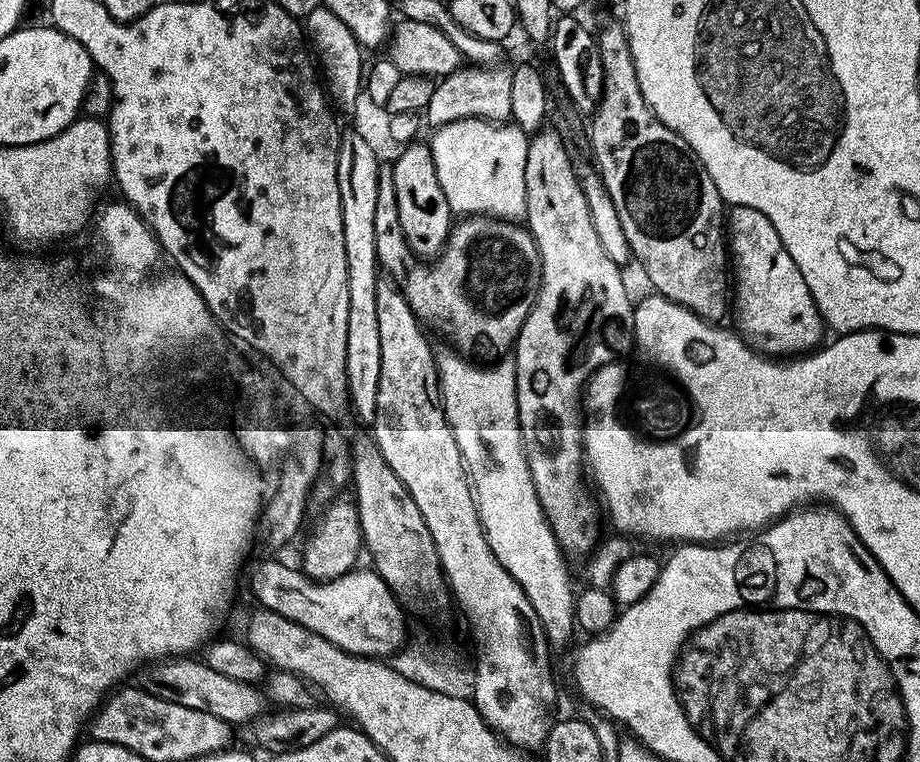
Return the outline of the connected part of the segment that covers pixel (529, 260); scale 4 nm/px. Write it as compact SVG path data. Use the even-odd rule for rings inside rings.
M468 214L453 223L439 256L431 263L416 262L405 274L402 289L410 310L421 325L445 332L456 343L454 348L457 353L473 352L477 361L496 362L513 351L518 334L540 292L541 278L538 246L523 223L483 214Z

